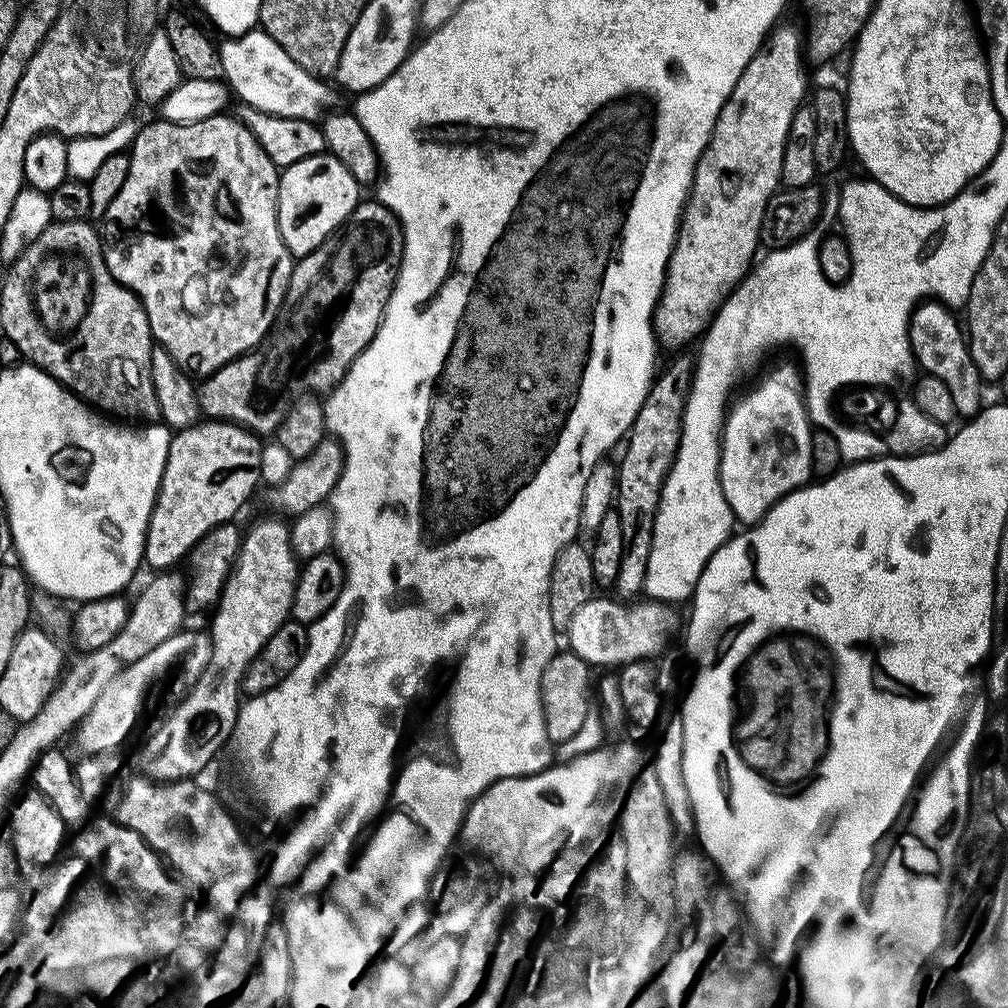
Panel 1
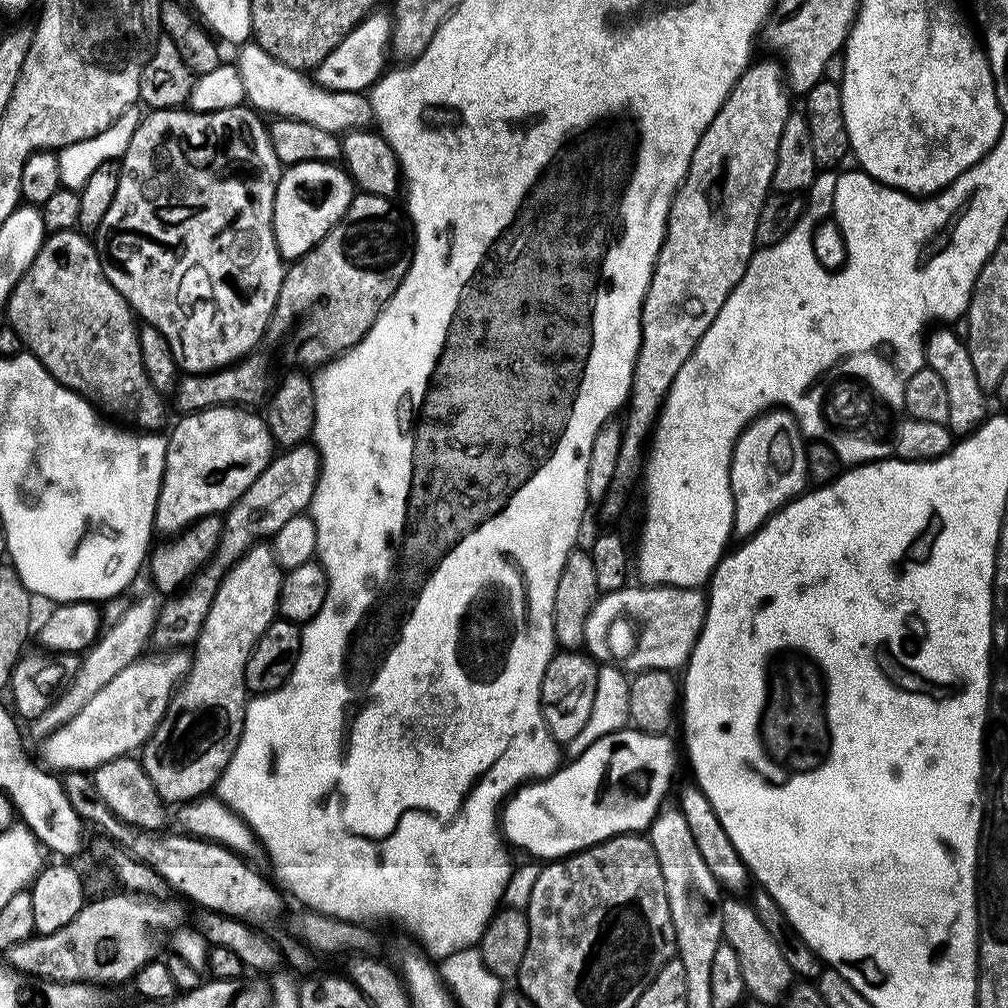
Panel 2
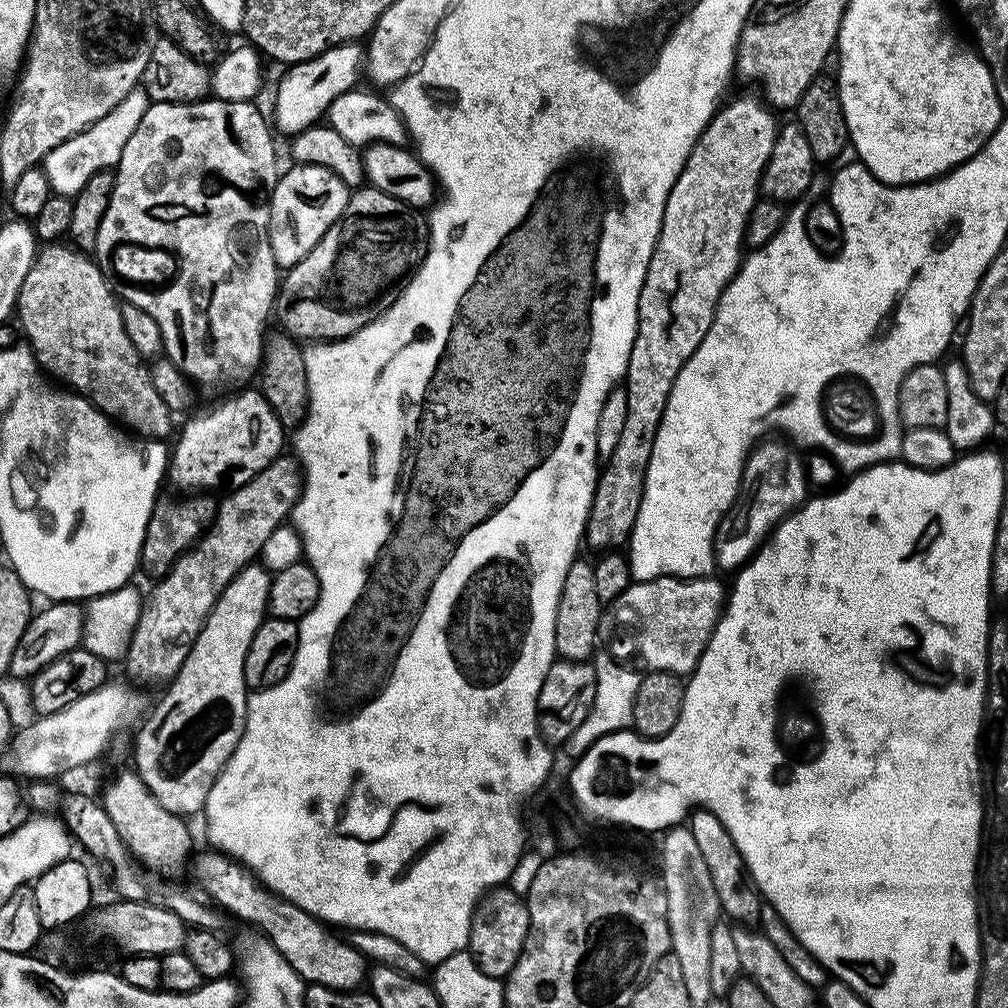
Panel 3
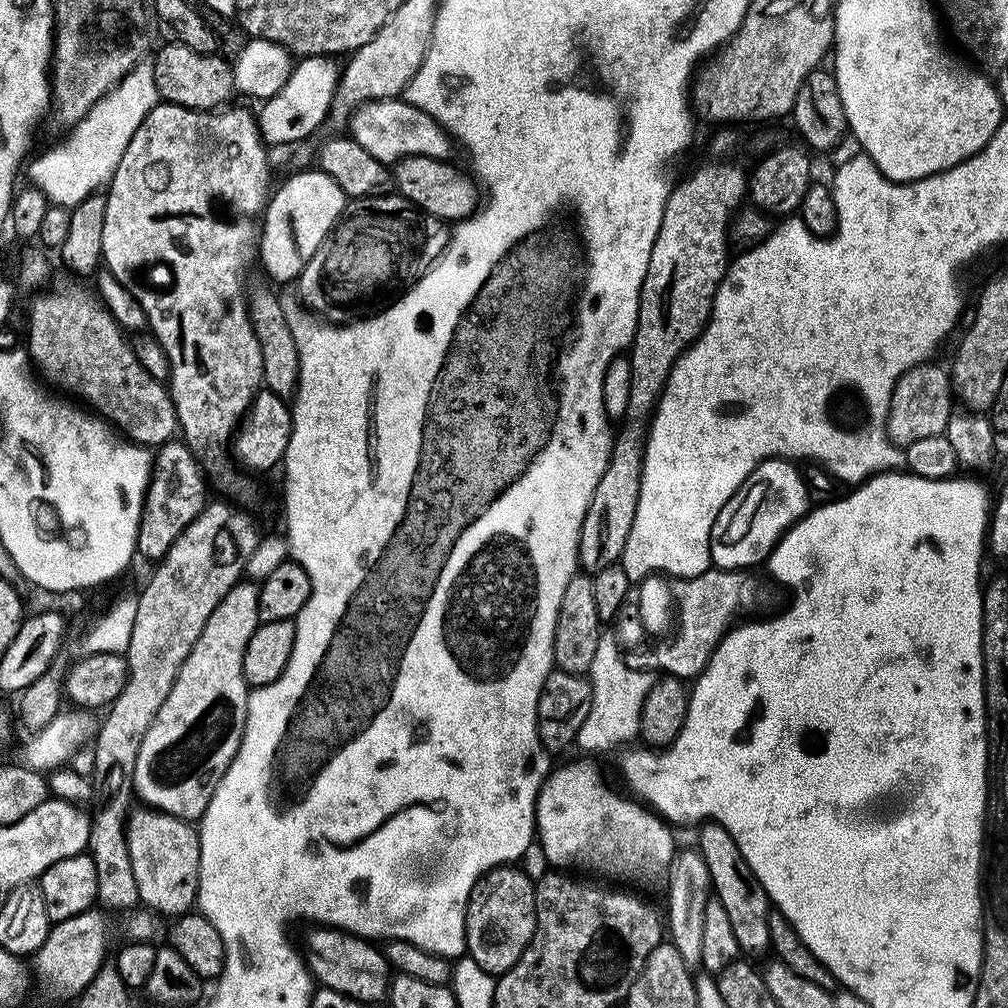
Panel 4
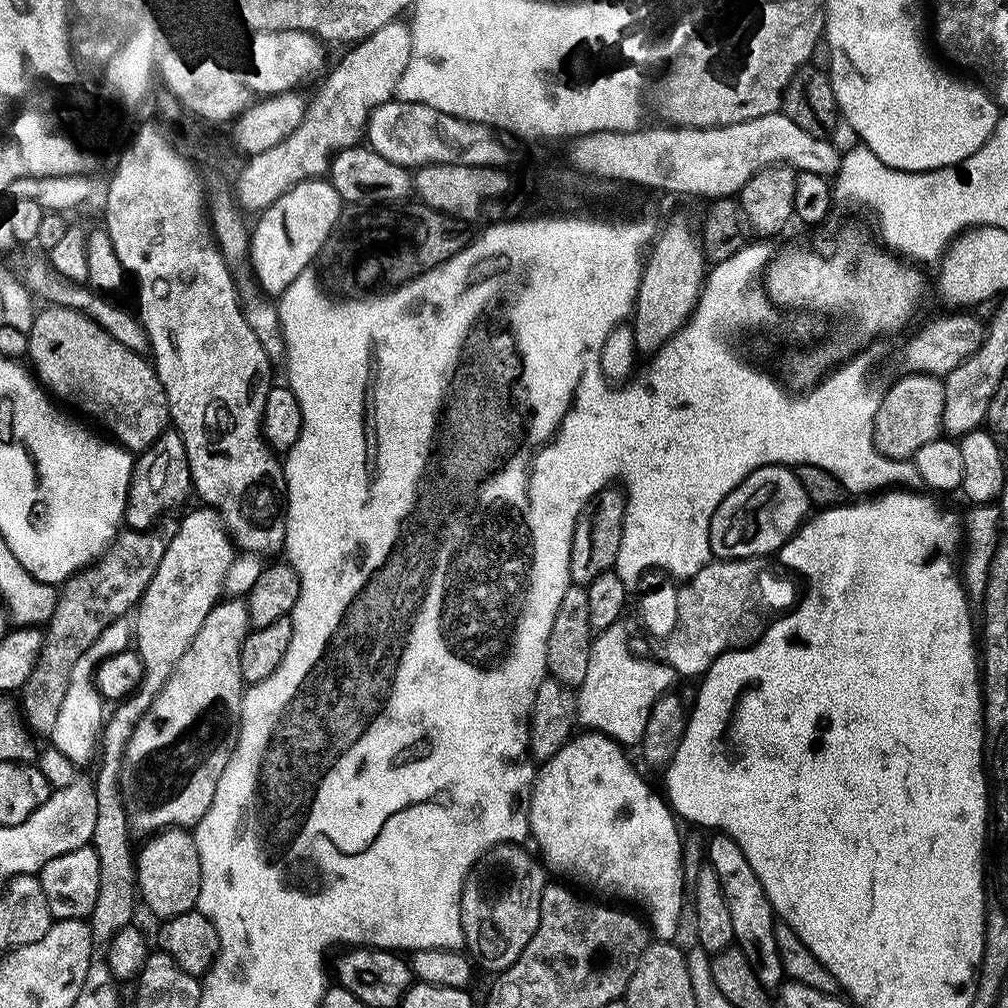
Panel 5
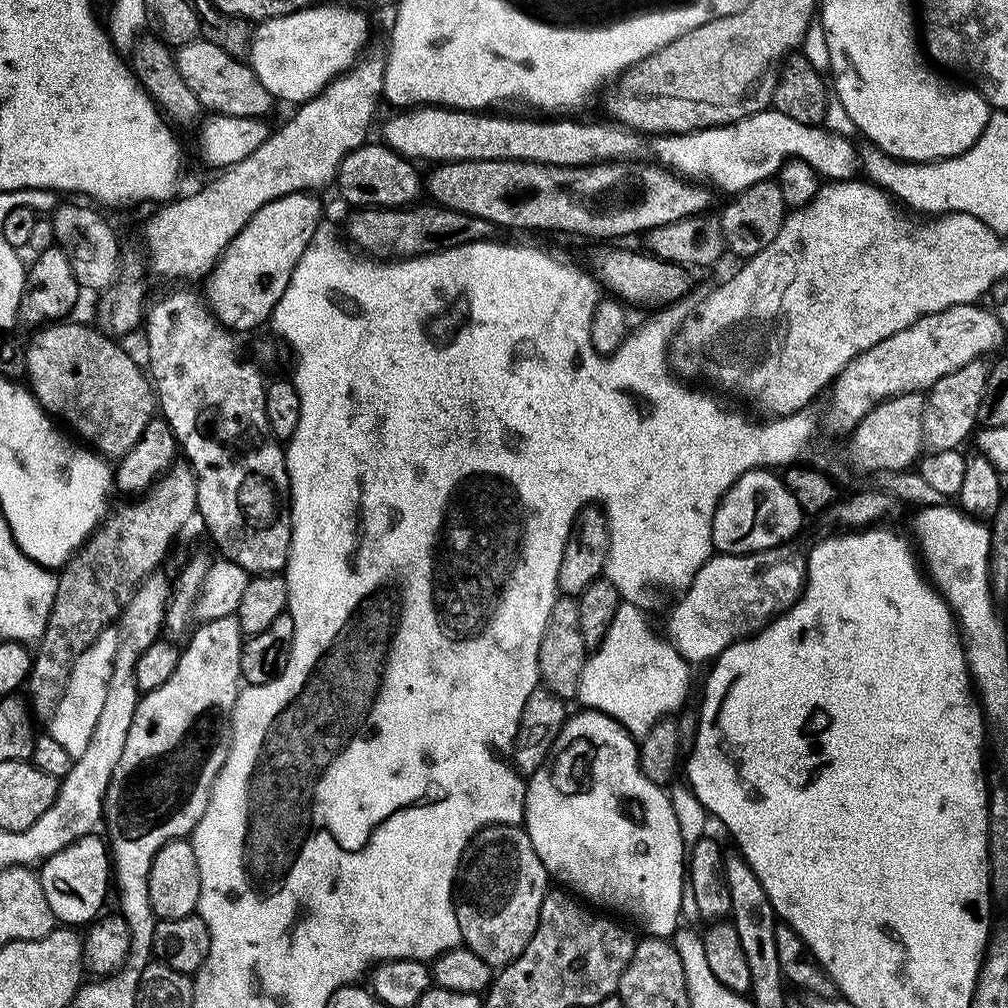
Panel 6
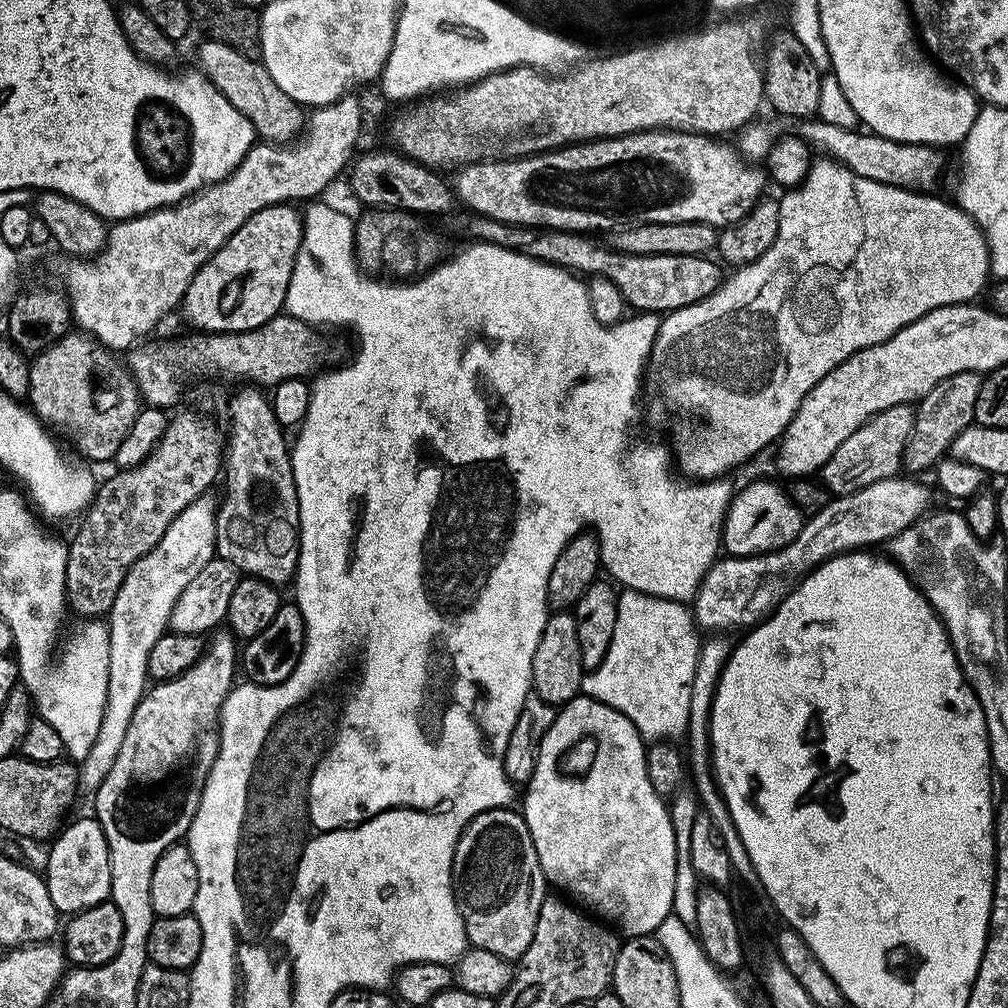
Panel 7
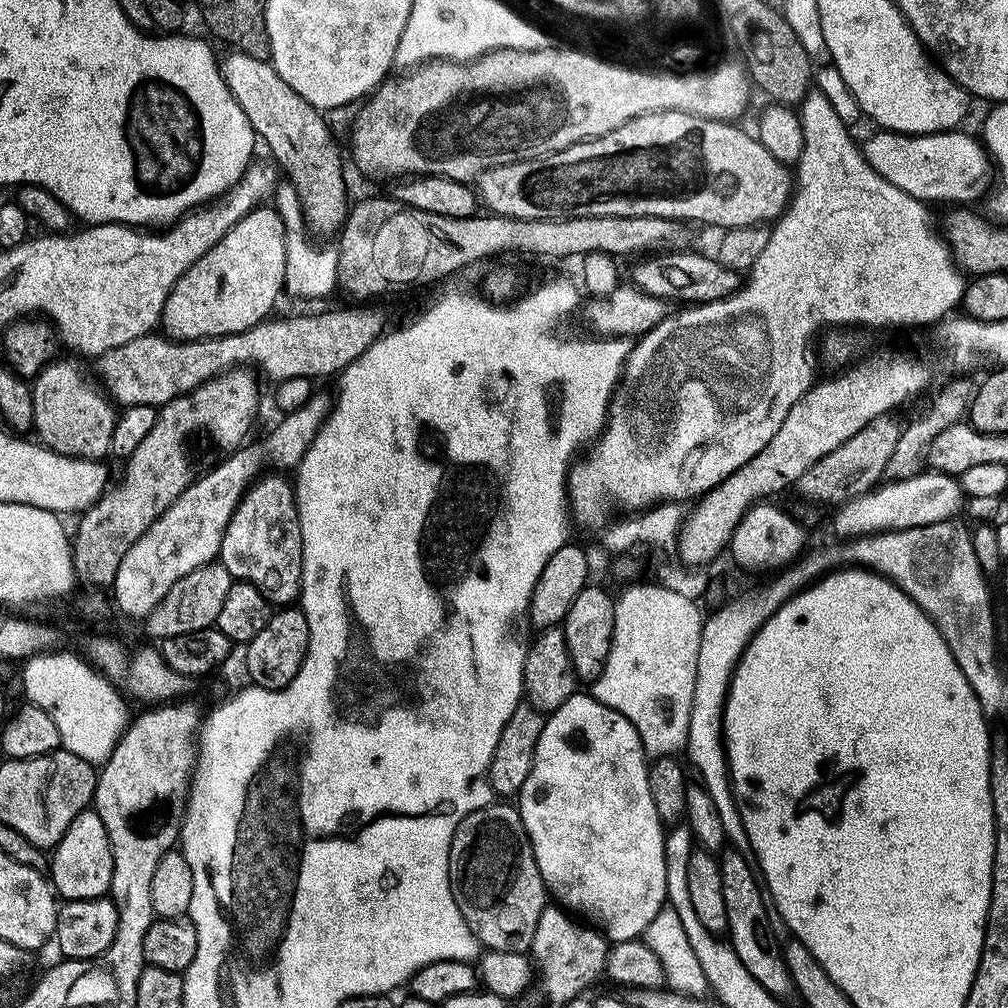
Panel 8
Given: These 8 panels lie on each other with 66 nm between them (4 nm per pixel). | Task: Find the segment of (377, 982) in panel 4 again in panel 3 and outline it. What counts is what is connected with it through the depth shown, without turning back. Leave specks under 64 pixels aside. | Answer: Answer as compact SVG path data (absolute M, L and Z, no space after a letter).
M215 850L207 851L195 855L192 867L194 866L195 876L204 884L210 896L208 898L234 918L236 916L258 927L256 929L271 941L274 947L286 958L291 968L299 974L301 980L308 984L322 985L330 989L354 992L363 985L360 984L363 980L365 983L369 979L370 962L352 943L346 940L342 942L336 937L330 936L329 932L331 931L316 917L300 907L294 906L288 900L281 899L276 893L269 892L265 886L260 884L255 875L239 861Z

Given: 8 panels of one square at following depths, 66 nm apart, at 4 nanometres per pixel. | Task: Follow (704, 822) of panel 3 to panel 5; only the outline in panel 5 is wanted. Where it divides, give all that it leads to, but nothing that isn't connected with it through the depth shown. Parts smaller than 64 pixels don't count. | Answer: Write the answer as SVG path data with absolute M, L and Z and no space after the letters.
M716 834L706 844L706 860L718 874L718 882L722 886L722 894L726 898L726 906L730 906L730 922L734 926L734 944L750 962L752 973L765 990L779 989L785 979L782 958L778 958L778 942L774 942L774 926L778 917L758 874L754 874L754 866L746 862L746 854L742 854L742 846L734 842L734 838Z

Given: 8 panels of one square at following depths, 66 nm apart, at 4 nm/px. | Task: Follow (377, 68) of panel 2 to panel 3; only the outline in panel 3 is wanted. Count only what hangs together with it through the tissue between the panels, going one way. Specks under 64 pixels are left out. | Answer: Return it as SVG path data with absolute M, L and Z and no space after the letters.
M353 42L351 44L339 44L338 46L334 46L330 50L326 50L322 54L318 54L314 58L310 58L306 62L302 62L301 64L294 64L291 65L287 69L288 72L285 74L284 77L280 80L280 85L276 88L276 120L274 116L274 124L276 127L276 124L278 127L281 128L282 131L288 132L287 134L295 134L297 132L301 132L302 130L306 130L307 128L311 128L312 125L321 123L325 119L326 113L328 108L332 105L339 96L342 94L346 94L347 92L353 91L357 87L356 79L359 78L359 76L362 76L362 65L365 63L366 56L365 53L362 51L361 45L359 43Z

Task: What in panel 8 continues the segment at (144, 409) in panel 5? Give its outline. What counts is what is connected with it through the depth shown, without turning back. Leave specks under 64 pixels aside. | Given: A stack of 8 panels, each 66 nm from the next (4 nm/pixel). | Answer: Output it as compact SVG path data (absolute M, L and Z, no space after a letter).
M57 358L31 381L35 439L59 456L103 461L112 451L118 412L112 409L113 401L88 381L81 361L76 360Z

